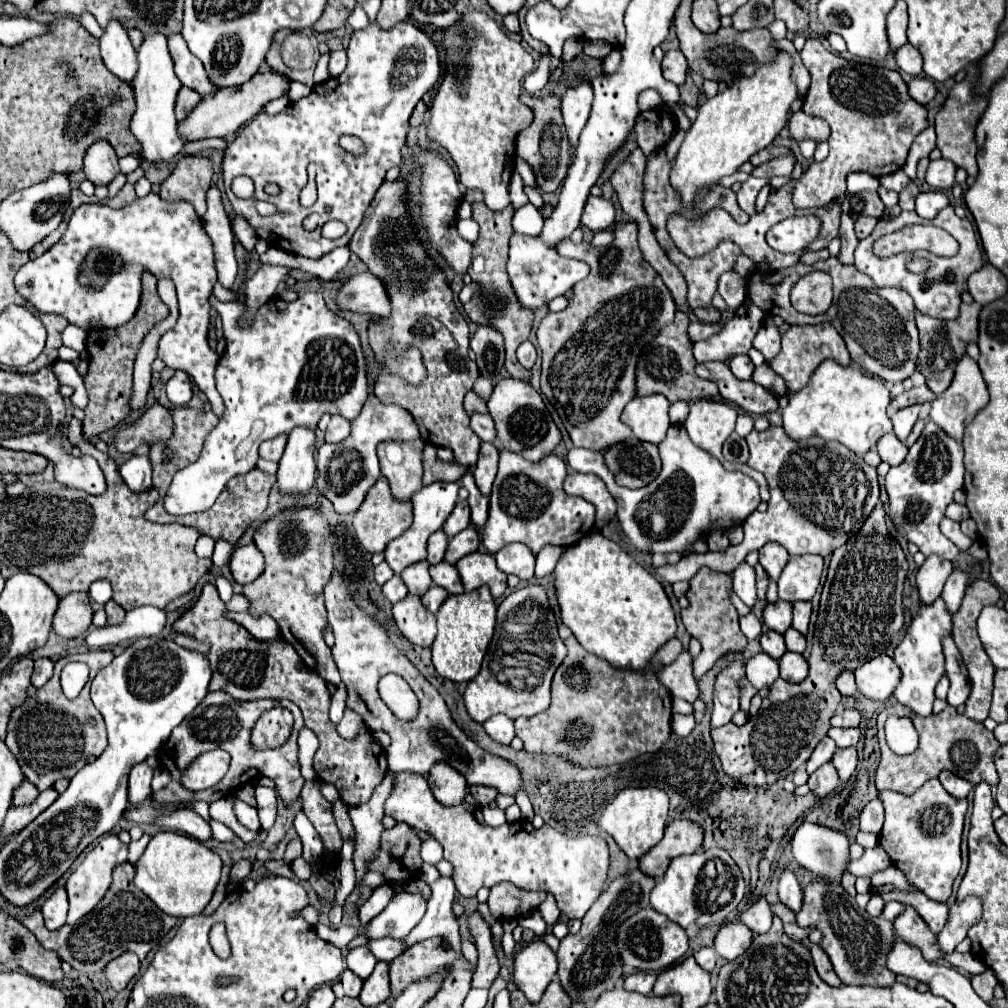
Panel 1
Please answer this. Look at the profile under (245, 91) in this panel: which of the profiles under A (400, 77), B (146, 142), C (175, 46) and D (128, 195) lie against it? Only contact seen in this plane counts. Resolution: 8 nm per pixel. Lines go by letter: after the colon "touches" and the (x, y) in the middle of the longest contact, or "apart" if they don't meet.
A: touches (249, 121)
B: touches (179, 134)
C: touches (209, 94)
D: apart

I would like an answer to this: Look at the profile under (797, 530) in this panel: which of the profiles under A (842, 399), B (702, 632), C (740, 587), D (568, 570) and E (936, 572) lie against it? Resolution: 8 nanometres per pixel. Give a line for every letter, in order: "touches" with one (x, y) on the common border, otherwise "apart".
A: touches (823, 439)
B: touches (710, 568)
C: touches (737, 566)
D: touches (655, 575)
E: apart

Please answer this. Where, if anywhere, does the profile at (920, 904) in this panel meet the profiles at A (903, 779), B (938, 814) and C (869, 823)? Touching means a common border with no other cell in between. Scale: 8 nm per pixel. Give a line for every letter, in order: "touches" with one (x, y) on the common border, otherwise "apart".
A: apart
B: touches (930, 897)
C: apart

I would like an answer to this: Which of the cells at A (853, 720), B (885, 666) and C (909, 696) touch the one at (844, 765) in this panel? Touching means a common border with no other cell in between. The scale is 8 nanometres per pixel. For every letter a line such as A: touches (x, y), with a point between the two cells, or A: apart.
A: apart
B: apart
C: apart

